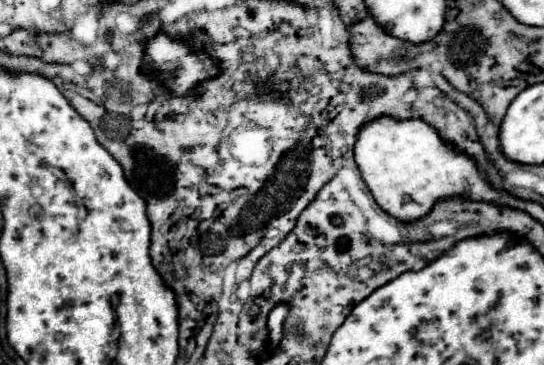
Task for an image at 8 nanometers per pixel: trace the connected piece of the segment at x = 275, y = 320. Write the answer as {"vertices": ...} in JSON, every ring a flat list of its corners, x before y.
{"vertices":[[278,304,278,306,270,312,270,316,268,316,270,344,272,344,272,346,276,346,276,344,280,342,280,338,282,338,282,322,284,322,286,314,288,314,288,306,286,306,286,304]]}

